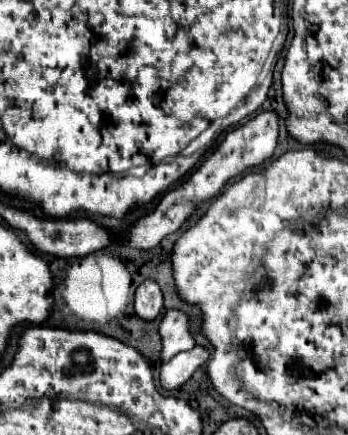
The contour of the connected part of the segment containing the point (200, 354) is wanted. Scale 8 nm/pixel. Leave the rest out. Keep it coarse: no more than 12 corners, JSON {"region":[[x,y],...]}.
{"region":[[204,345],[162,363],[160,385],[182,387],[210,359]]}

